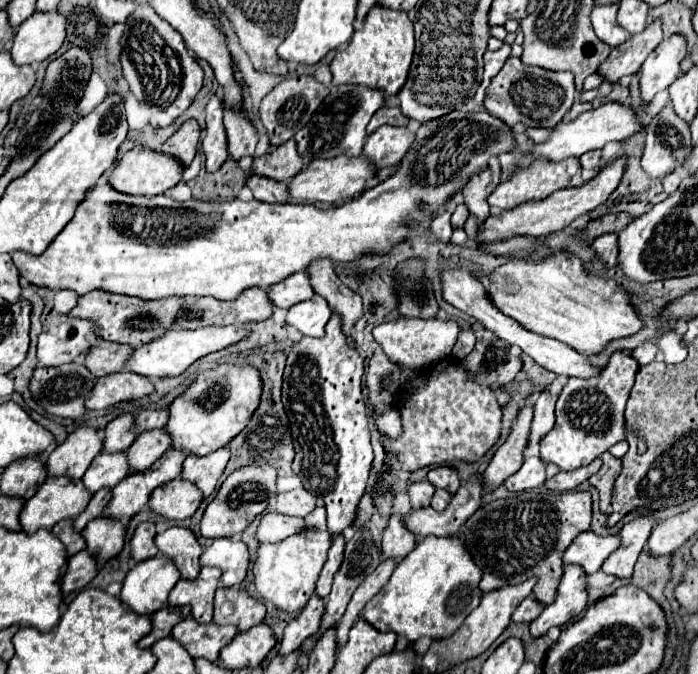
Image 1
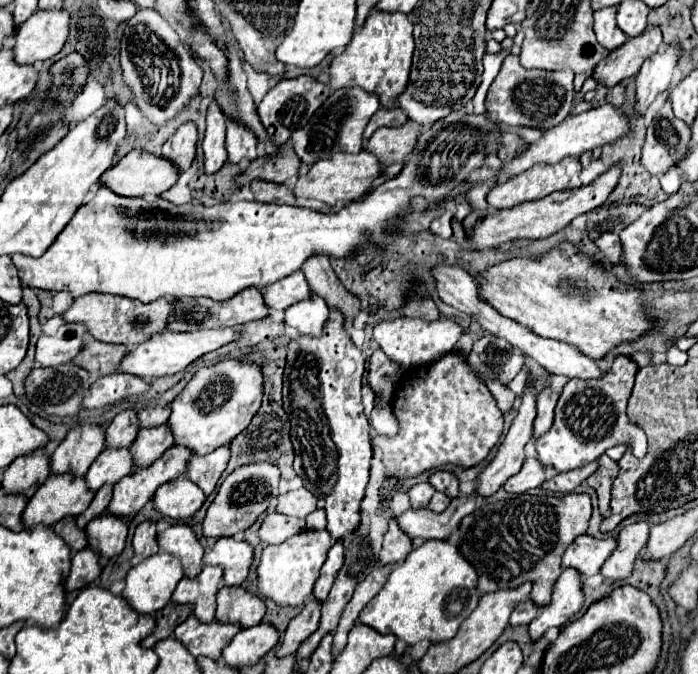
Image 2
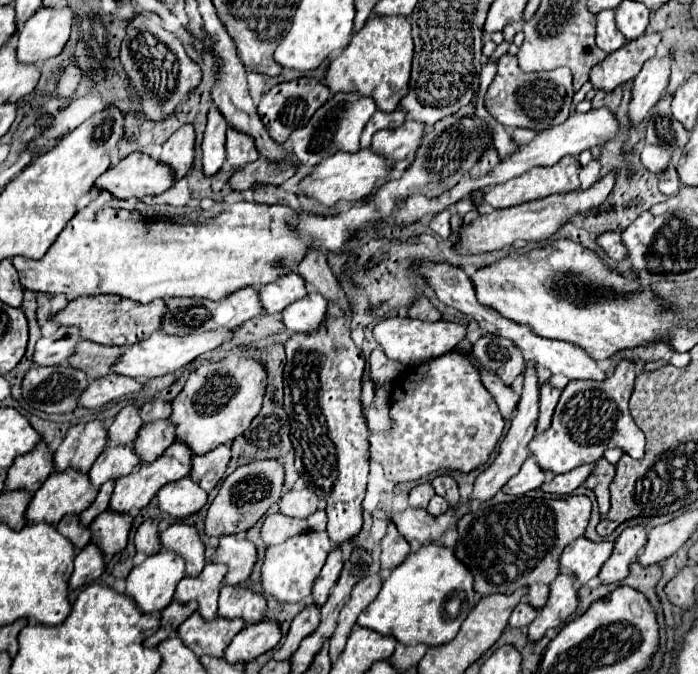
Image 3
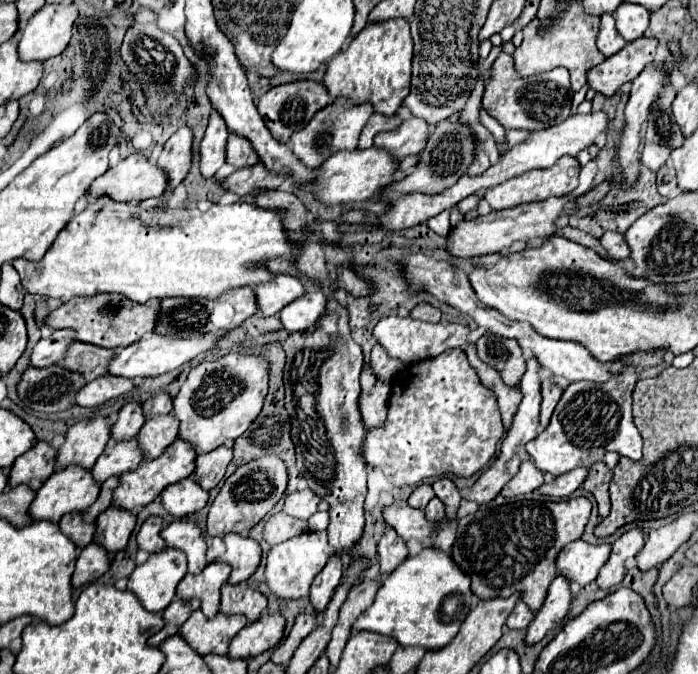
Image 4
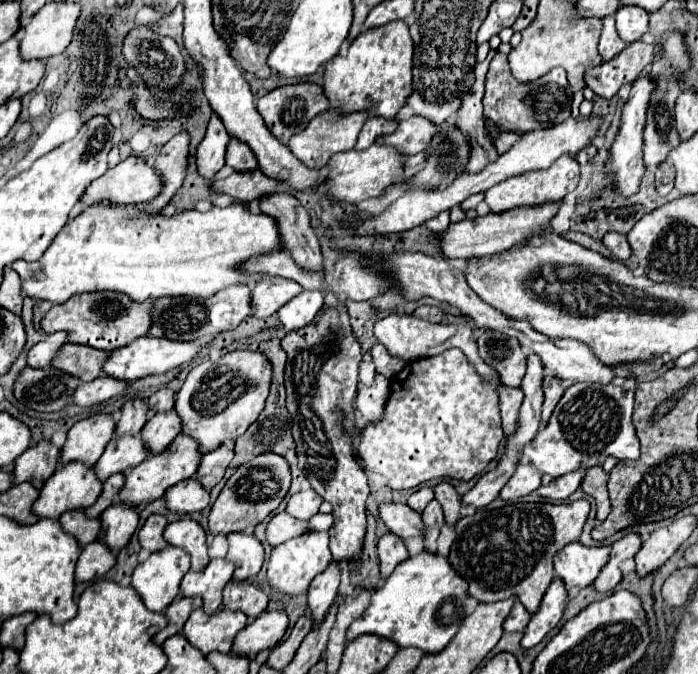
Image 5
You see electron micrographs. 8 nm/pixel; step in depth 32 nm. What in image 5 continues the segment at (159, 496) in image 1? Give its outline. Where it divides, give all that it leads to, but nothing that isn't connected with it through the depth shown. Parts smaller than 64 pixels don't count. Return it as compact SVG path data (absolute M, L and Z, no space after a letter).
M188 478L188 480L176 484L164 496L166 496L168 508L178 514L200 512L210 502L210 492L196 478Z

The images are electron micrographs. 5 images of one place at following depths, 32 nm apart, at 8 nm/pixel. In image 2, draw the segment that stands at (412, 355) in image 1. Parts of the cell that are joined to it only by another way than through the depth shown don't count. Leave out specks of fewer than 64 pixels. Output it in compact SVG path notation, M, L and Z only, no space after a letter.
M394 318L394 320L384 320L374 328L374 340L380 344L384 354L402 364L404 368L418 368L426 366L440 356L452 352L454 344L462 336L464 328L452 320L436 320L436 322L424 322L420 318Z

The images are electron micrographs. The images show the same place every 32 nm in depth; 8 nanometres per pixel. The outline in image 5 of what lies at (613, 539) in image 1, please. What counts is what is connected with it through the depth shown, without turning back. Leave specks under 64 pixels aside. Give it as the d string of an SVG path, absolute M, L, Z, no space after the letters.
M572 542L554 556L556 578L564 582L566 592L572 588L582 590L598 578L600 570L608 562L608 552L608 546L586 548L580 542Z

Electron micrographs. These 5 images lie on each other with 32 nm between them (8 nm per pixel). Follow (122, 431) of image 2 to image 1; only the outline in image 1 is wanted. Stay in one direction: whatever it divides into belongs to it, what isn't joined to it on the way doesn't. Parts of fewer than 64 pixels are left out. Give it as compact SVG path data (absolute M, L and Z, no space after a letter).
M122 414L114 418L106 428L104 438L104 452L122 452L132 446L136 440L136 418L132 414Z

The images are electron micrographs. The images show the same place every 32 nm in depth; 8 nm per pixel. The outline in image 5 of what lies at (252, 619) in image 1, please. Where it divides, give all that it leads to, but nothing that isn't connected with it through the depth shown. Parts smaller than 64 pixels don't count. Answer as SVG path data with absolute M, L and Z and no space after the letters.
M230 582L224 588L222 606L232 608L232 610L240 610L248 618L256 618L256 614L262 614L266 610L268 596L250 582Z

